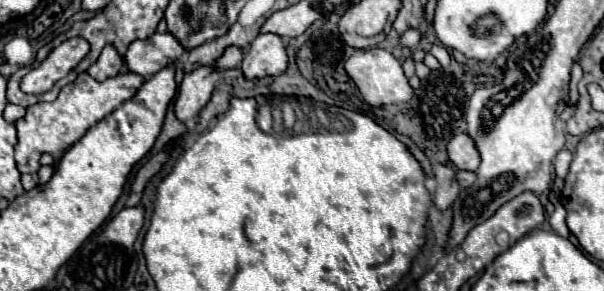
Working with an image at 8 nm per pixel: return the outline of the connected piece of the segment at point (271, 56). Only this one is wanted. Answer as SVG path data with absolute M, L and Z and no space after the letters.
M261 33L251 41L249 49L245 51L241 71L247 79L281 75L285 73L287 63L289 61L283 39L275 33Z

